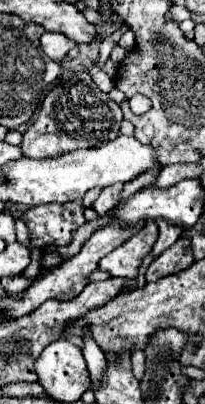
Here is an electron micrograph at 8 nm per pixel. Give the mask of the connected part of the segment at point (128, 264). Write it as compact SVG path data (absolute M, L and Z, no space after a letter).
M147 222L143 230L139 230L135 236L125 240L119 248L115 248L105 258L101 258L99 270L105 270L111 276L119 276L119 278L137 276L137 266L141 264L141 258L149 254L155 240L157 240L157 226L155 222Z

